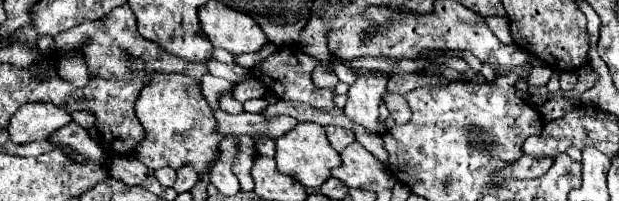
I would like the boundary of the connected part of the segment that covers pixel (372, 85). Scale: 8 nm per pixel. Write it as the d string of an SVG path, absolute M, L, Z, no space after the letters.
M378 72L374 76L360 76L354 86L348 90L348 102L344 106L346 116L356 124L366 128L372 134L382 134L380 122L380 98L386 92L388 74Z

